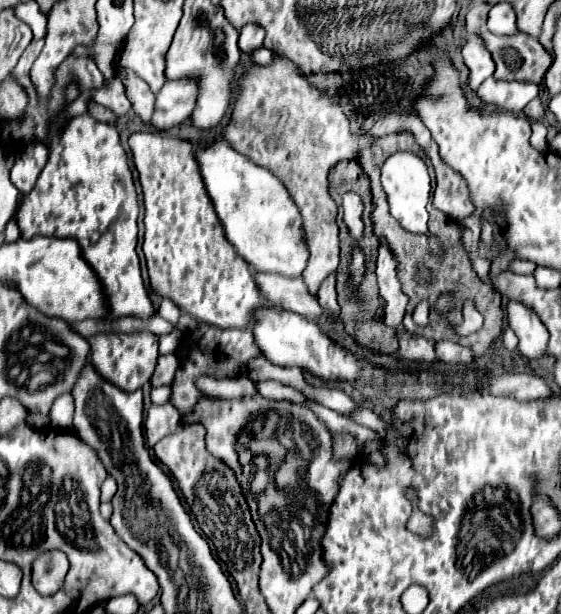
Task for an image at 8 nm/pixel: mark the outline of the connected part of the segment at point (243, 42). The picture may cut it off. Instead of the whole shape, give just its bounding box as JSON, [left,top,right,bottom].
[239,24,265,54]

